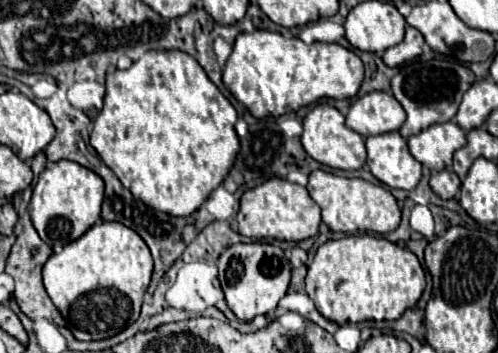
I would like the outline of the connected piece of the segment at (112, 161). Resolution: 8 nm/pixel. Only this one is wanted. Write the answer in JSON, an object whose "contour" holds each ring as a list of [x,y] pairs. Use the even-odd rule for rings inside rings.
{"contour":[[[146,51],[138,61],[132,63],[130,69],[126,71],[120,71],[116,69],[114,73],[108,73],[106,75],[106,95],[104,95],[104,107],[100,111],[100,115],[96,117],[94,121],[94,127],[92,127],[92,133],[90,133],[90,143],[92,147],[96,149],[96,153],[102,157],[102,161],[114,171],[114,175],[122,181],[122,185],[126,189],[132,191],[134,199],[146,203],[148,207],[152,209],[158,209],[158,211],[164,211],[168,215],[174,215],[174,217],[188,217],[192,215],[194,211],[200,209],[200,205],[204,203],[204,199],[208,199],[208,195],[224,181],[224,177],[228,175],[228,171],[232,169],[234,161],[236,161],[236,155],[240,151],[240,141],[238,141],[238,135],[234,131],[234,125],[238,121],[238,113],[236,109],[232,107],[232,103],[220,93],[220,89],[208,79],[206,71],[200,67],[200,63],[184,53],[184,51]]]}

